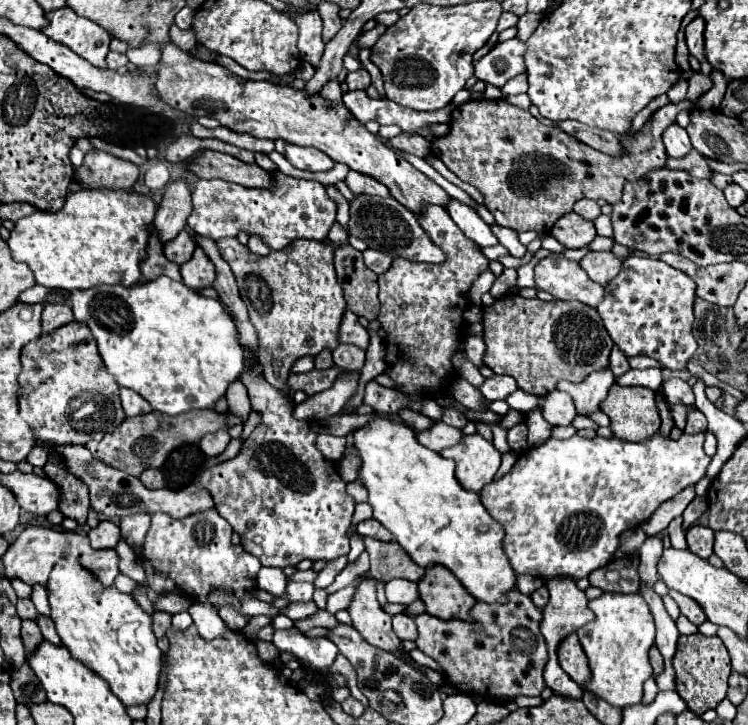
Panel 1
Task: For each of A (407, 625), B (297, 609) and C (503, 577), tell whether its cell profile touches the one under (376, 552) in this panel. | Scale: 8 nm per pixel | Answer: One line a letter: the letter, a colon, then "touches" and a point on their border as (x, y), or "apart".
A: apart
B: apart
C: touches (408, 554)

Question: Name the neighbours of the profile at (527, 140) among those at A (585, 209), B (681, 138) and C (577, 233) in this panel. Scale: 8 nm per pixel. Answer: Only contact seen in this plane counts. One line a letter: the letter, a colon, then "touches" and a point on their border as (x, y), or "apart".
A: touches (582, 198)
B: touches (663, 141)
C: touches (559, 218)

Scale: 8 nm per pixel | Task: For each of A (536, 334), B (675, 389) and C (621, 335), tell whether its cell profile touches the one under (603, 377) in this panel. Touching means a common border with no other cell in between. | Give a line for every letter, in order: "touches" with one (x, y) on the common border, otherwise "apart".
A: touches (582, 380)
B: apart
C: apart

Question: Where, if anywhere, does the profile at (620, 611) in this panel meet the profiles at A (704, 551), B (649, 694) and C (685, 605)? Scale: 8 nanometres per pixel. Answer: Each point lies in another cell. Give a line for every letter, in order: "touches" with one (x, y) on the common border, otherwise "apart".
A: apart
B: touches (642, 687)
C: apart

